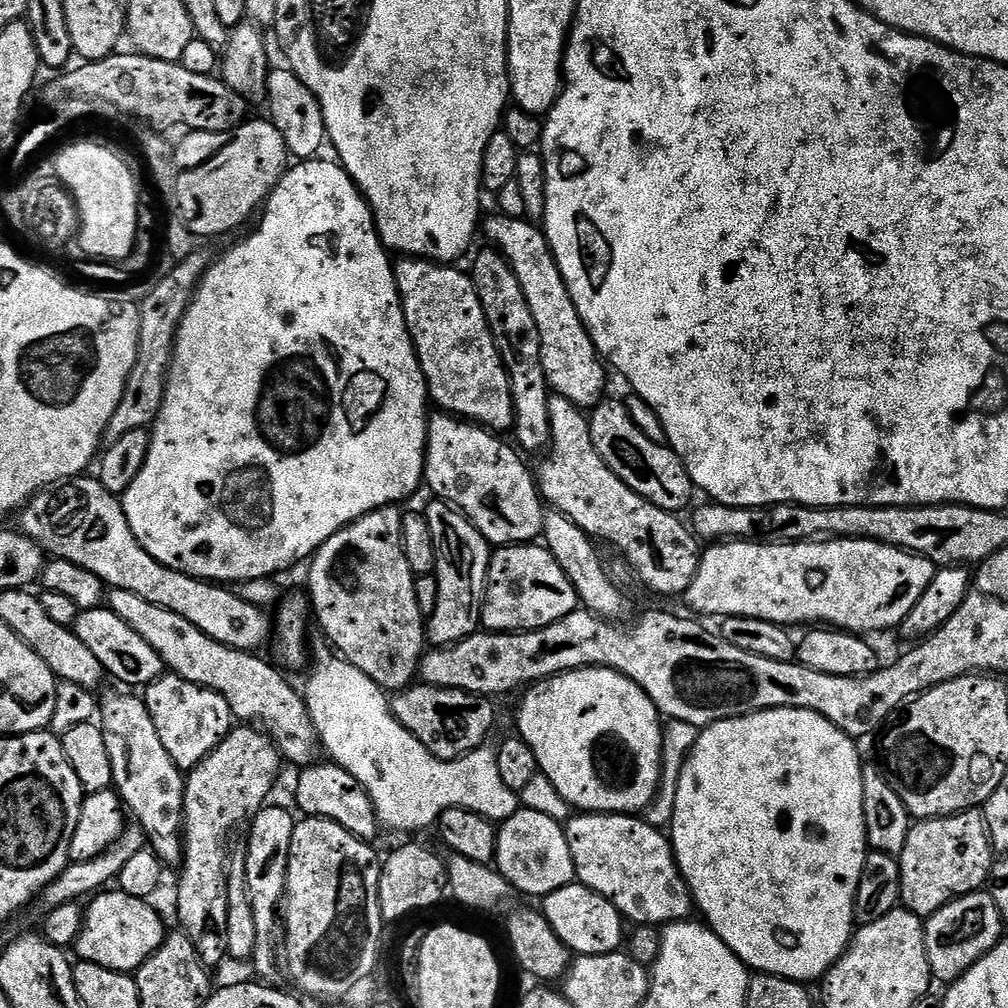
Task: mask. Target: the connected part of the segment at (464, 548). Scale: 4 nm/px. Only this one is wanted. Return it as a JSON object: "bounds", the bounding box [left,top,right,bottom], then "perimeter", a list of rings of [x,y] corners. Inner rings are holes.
{"bounds":[426,498,493,648],"perimeter":[[[436,498],[426,508],[430,534],[436,547],[435,577],[438,582],[438,606],[426,620],[426,640],[429,645],[446,648],[473,636],[481,627],[480,609],[484,602],[484,588],[488,585],[488,564],[493,549],[463,512]]]}

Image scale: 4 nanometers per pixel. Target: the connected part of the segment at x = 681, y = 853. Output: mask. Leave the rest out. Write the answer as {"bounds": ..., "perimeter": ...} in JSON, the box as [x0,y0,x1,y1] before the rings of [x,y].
{"bounds":[670,708,869,982],"perimeter":[[[767,708],[761,712],[751,712],[745,716],[738,718],[730,718],[729,720],[715,720],[713,724],[709,724],[707,728],[701,731],[700,737],[696,739],[696,744],[692,748],[691,754],[688,755],[688,761],[684,764],[684,769],[680,775],[680,789],[676,795],[676,805],[674,806],[674,818],[670,825],[670,839],[672,841],[672,853],[676,855],[676,864],[680,867],[680,872],[684,876],[684,880],[688,883],[688,888],[692,892],[692,899],[698,912],[701,912],[703,919],[714,934],[718,934],[718,938],[722,938],[722,942],[726,942],[726,946],[730,946],[730,950],[734,950],[734,954],[738,954],[738,958],[753,973],[763,974],[765,976],[781,976],[787,980],[799,980],[801,982],[809,982],[808,980],[823,981],[828,972],[838,963],[844,956],[844,951],[848,949],[852,943],[854,935],[854,925],[856,924],[856,895],[858,894],[858,882],[862,882],[862,866],[866,866],[866,858],[869,854],[868,835],[866,834],[866,818],[864,817],[864,807],[862,806],[862,778],[864,777],[864,764],[860,760],[860,752],[856,749],[857,741],[846,735],[842,730],[838,730],[838,726],[834,726],[822,714],[811,712],[805,708]]]}

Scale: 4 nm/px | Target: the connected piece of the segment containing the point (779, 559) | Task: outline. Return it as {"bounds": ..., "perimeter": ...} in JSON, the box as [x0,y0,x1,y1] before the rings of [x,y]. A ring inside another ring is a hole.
{"bounds":[686,538,938,634],"perimeter":[[[828,538],[823,542],[801,542],[799,544],[757,544],[750,540],[726,540],[713,543],[703,549],[698,574],[694,582],[689,586],[686,593],[686,601],[696,612],[701,612],[704,616],[745,616],[746,618],[758,618],[759,620],[769,620],[775,624],[793,626],[792,624],[808,624],[807,626],[831,626],[837,630],[845,632],[855,632],[857,634],[869,634],[868,632],[884,632],[887,628],[895,629],[904,619],[910,610],[922,598],[926,586],[930,586],[932,577],[936,575],[938,569],[931,564],[925,556],[915,556],[912,552],[906,552],[903,548],[886,546],[882,542],[873,540],[845,540],[843,538]]]}

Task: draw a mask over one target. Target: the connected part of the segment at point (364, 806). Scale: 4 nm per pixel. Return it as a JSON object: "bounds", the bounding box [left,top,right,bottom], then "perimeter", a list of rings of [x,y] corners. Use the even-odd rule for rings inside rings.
{"bounds":[296,762,378,841],"perimeter":[[[320,762],[301,772],[304,773],[296,780],[296,804],[305,817],[333,820],[359,840],[375,841],[378,821],[370,794],[346,769],[331,762]]]}

